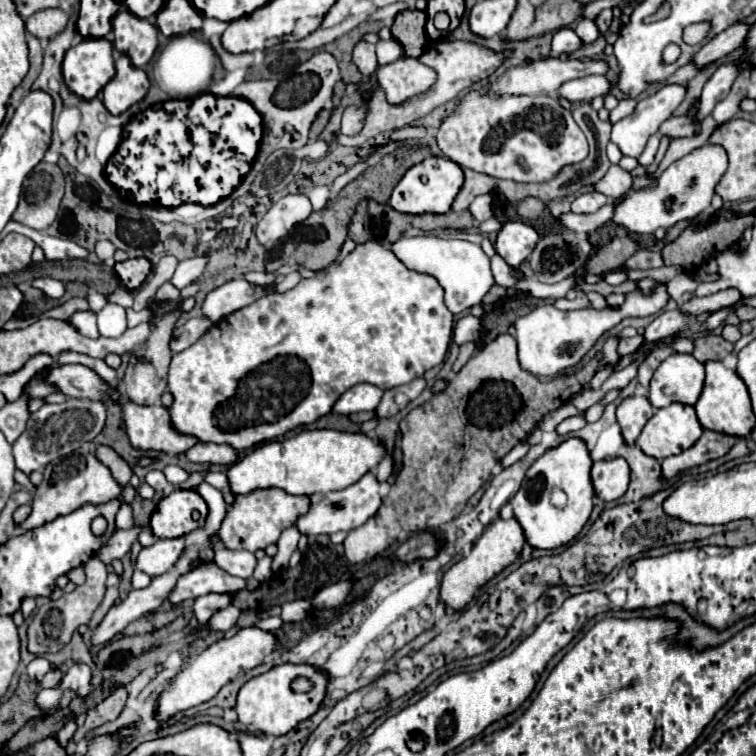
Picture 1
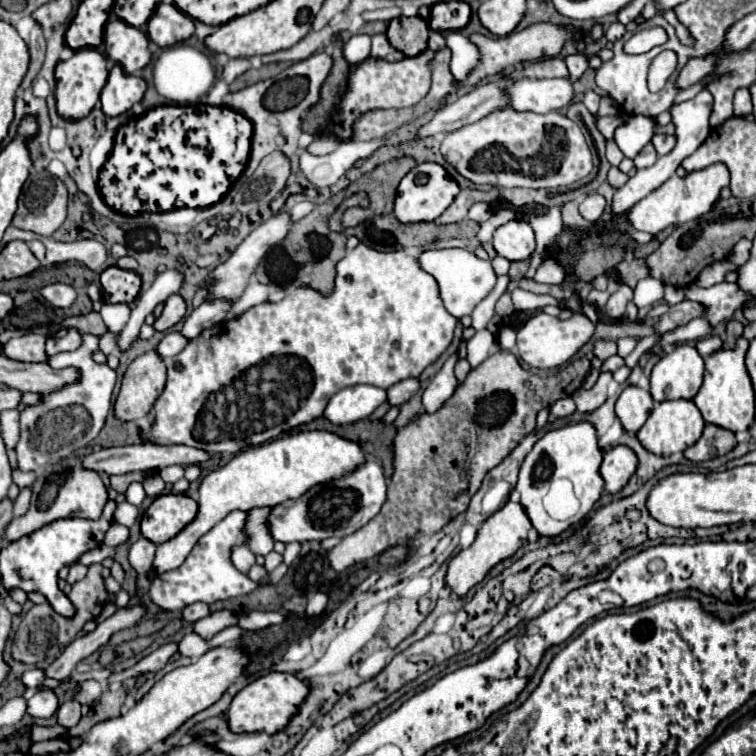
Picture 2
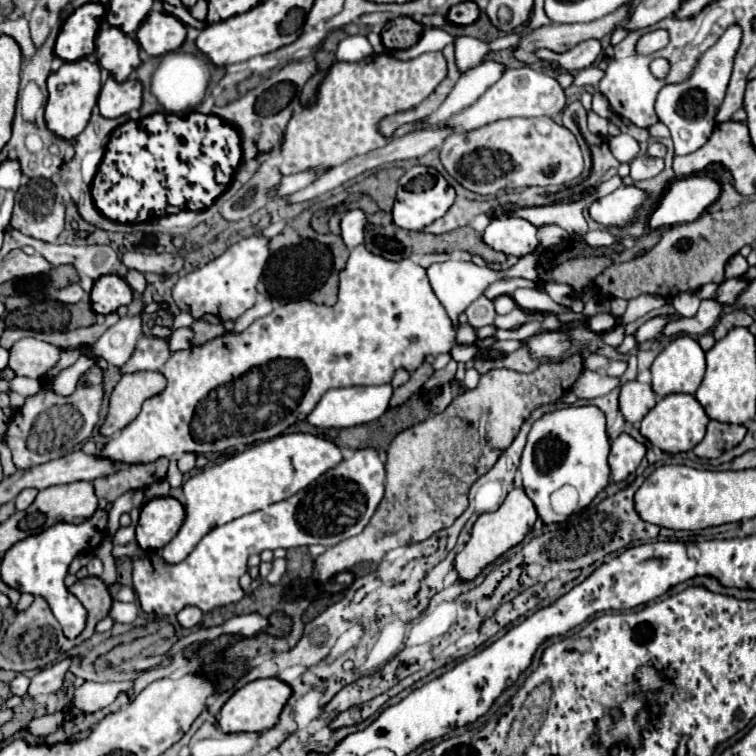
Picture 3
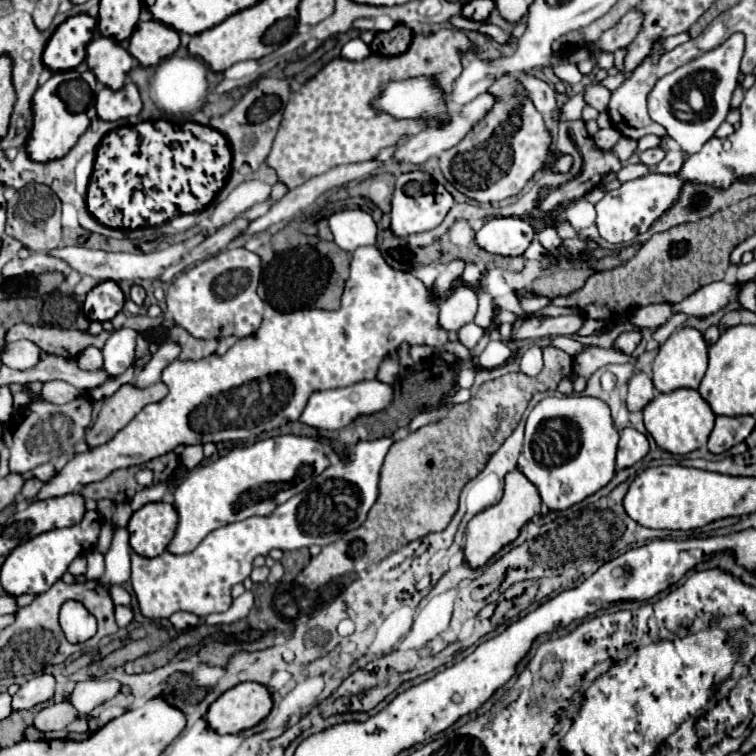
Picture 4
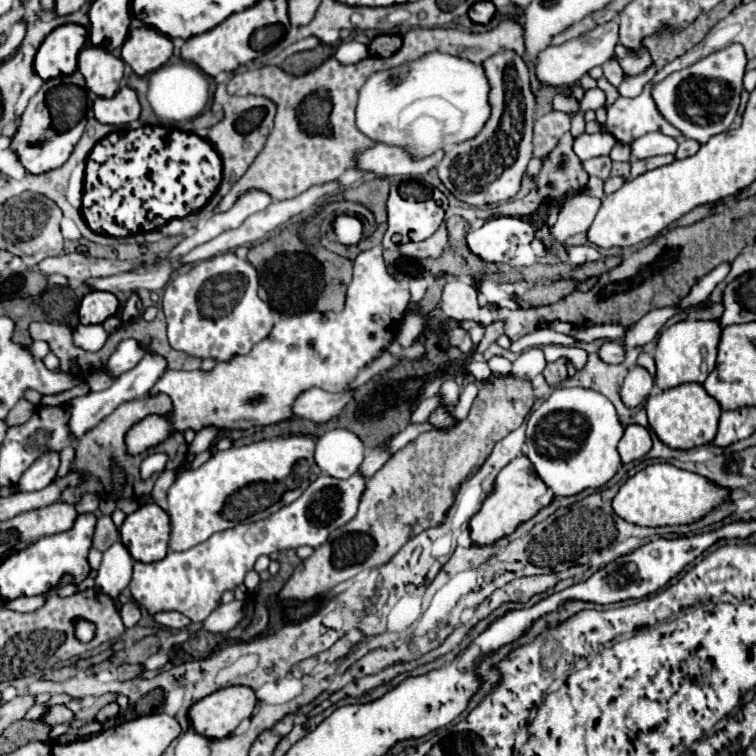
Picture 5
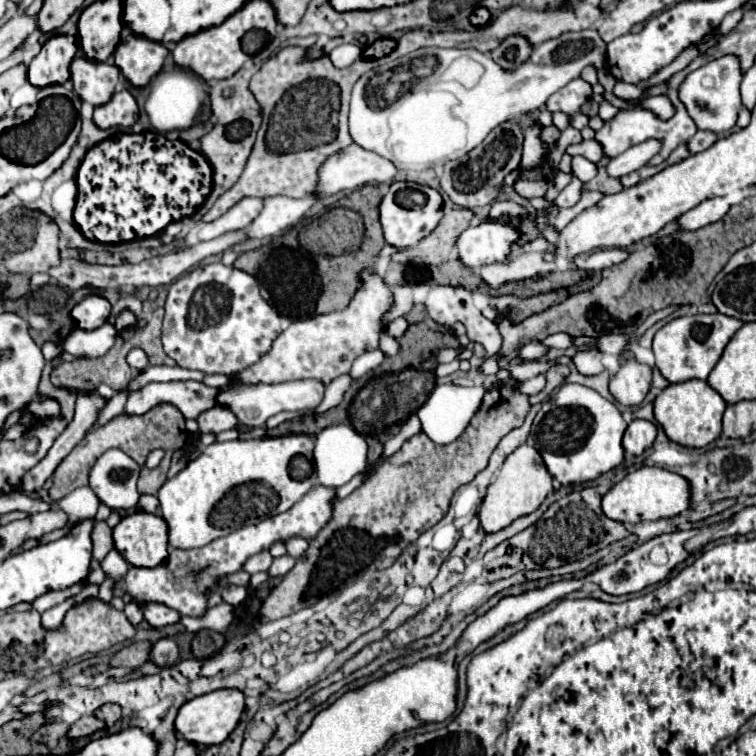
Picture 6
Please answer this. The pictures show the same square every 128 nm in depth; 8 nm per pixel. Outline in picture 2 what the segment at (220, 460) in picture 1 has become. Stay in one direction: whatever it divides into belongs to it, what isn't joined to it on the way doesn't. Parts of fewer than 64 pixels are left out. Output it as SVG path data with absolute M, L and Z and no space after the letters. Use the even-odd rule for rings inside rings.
M140 444L140 446L118 446L118 448L106 448L100 452L92 452L90 456L84 458L84 466L96 472L106 472L106 474L128 474L134 470L140 472L158 472L166 466L180 464L180 466L190 466L190 464L200 464L210 460L210 452L200 452L198 448L188 448L184 444Z

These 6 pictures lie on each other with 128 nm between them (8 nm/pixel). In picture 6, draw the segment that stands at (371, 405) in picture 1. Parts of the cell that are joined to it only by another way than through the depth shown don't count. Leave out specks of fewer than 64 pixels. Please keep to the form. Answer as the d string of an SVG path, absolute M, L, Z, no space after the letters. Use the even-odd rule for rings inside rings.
M294 380L284 384L244 384L244 386L232 386L226 392L218 394L218 404L228 406L230 412L236 414L236 418L248 426L258 428L264 426L266 420L278 412L284 410L312 410L320 406L324 398L324 386L318 380Z

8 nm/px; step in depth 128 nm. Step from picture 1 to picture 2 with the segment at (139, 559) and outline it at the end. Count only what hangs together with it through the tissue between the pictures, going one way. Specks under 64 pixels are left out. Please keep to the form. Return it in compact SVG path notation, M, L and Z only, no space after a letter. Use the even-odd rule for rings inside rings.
M312 430L312 432L298 432L276 438L262 446L246 448L236 454L226 466L210 472L200 488L198 488L198 516L192 524L188 524L180 534L156 546L154 556L154 570L168 572L178 568L188 552L194 548L200 536L204 536L216 522L220 522L232 510L250 510L260 506L276 506L290 498L300 498L308 488L316 484L326 484L328 480L338 480L364 464L366 454L360 444L350 442L334 432L326 430Z

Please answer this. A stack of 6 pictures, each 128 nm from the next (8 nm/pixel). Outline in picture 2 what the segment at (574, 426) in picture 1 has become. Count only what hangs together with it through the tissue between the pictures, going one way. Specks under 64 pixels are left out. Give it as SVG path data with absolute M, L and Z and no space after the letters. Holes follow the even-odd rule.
M606 372L606 374L602 374L602 376L598 378L598 382L596 382L596 386L594 386L592 390L584 390L584 388L576 390L576 392L572 394L572 398L574 398L576 406L578 406L578 412L590 414L590 412L594 412L600 404L604 404L604 400L606 400L606 386L608 386L610 380L612 380L612 374Z

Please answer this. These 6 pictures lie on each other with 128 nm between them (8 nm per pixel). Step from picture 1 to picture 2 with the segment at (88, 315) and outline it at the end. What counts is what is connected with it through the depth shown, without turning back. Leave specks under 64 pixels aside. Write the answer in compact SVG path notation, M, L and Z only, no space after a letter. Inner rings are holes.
M92 334L82 336L82 346L74 352L60 352L52 358L48 358L48 364L56 370L74 366L82 372L80 380L76 384L68 384L58 392L46 394L44 404L40 406L28 406L20 414L20 442L16 446L18 454L18 468L22 472L40 470L52 460L60 460L68 454L72 454L78 448L88 446L102 430L110 402L112 402L112 390L116 386L116 372L106 364L96 364L92 360L92 352L98 348L100 338Z

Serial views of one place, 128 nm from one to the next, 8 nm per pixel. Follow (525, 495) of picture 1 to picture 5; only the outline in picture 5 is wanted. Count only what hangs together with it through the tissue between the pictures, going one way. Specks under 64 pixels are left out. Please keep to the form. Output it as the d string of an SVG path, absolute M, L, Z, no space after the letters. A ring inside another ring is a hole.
M556 388L536 410L532 410L526 424L526 456L540 480L552 490L556 498L574 496L586 488L602 488L620 468L620 454L616 450L624 428L612 402L596 390L586 388Z

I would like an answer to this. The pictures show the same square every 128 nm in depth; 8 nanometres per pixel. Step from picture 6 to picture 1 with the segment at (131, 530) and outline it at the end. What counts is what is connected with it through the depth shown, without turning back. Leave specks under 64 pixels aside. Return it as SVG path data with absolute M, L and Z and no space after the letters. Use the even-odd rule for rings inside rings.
M176 490L160 500L150 518L150 528L158 538L180 538L200 526L208 516L208 506L196 490Z

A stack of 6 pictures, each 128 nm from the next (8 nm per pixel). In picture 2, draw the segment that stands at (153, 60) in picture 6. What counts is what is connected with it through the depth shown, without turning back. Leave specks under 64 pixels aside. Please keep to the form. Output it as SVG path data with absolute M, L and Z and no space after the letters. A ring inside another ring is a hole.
M160 4L148 20L148 36L158 46L166 48L184 42L194 34L194 20L176 8L176 4Z

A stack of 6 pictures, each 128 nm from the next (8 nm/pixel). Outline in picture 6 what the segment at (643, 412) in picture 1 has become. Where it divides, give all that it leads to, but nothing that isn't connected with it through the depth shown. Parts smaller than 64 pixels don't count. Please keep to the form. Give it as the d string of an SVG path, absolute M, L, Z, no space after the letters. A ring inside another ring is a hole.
M634 358L626 360L610 380L612 396L624 406L638 406L652 386L652 368Z

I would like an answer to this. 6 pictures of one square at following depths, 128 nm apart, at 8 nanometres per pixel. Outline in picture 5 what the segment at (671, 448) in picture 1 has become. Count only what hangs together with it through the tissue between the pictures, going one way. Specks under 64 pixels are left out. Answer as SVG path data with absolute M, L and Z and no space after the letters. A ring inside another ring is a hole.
M682 384L650 396L646 400L646 412L650 428L660 438L660 442L674 450L690 450L714 440L722 408L700 384Z

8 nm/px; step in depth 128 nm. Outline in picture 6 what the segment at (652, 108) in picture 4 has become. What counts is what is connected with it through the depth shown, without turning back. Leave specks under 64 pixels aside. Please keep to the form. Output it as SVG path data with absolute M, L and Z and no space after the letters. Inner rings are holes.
M726 54L716 60L710 60L708 64L688 74L678 88L678 98L686 106L686 112L688 116L692 116L698 130L708 130L722 136L736 124L738 108L742 104L740 82L742 82L740 60L736 60L736 56L732 54Z

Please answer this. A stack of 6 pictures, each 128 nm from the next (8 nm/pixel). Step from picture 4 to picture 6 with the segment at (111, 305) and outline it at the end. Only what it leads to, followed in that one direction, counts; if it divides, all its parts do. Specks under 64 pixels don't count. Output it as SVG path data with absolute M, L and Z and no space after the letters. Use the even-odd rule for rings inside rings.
M84 296L74 308L72 308L72 318L76 320L78 328L82 330L94 330L106 322L110 316L110 302L104 300L102 296Z

